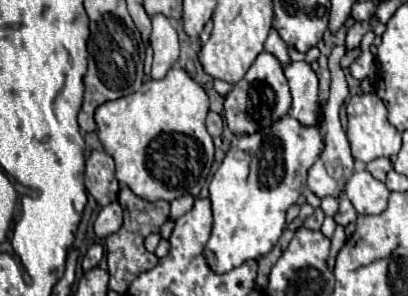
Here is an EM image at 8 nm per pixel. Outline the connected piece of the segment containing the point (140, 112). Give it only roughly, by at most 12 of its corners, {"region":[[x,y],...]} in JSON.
{"region":[[184,69],[96,109],[116,179],[198,197],[208,95]]}

